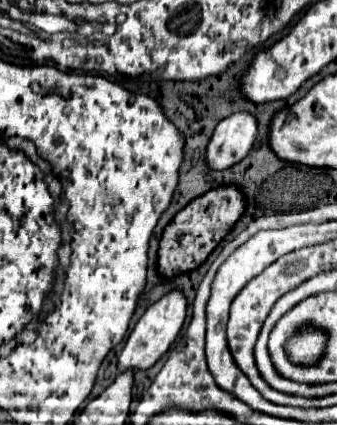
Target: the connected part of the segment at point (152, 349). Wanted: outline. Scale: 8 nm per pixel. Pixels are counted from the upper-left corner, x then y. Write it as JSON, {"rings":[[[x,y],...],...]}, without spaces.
{"rings":[[[173,288],[163,298],[159,298],[155,304],[151,304],[145,310],[145,314],[139,318],[135,328],[131,330],[123,350],[119,354],[119,370],[125,370],[129,366],[135,370],[151,368],[169,350],[169,346],[177,338],[177,334],[185,322],[185,316],[187,316],[187,296],[177,288]]]}

